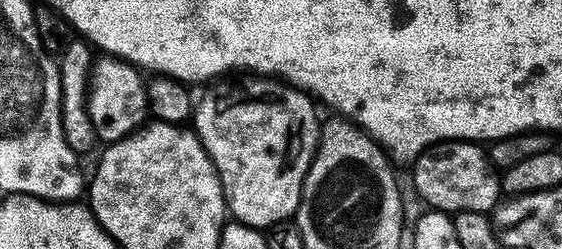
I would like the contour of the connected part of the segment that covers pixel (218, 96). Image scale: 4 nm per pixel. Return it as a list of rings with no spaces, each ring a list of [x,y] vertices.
[[[245,73],[234,79],[237,80],[230,87],[210,86],[210,91],[196,100],[191,127],[215,165],[228,214],[248,227],[268,229],[277,223],[292,220],[297,214],[305,174],[313,164],[313,154],[317,151],[319,118],[313,108],[314,100],[280,78]]]

